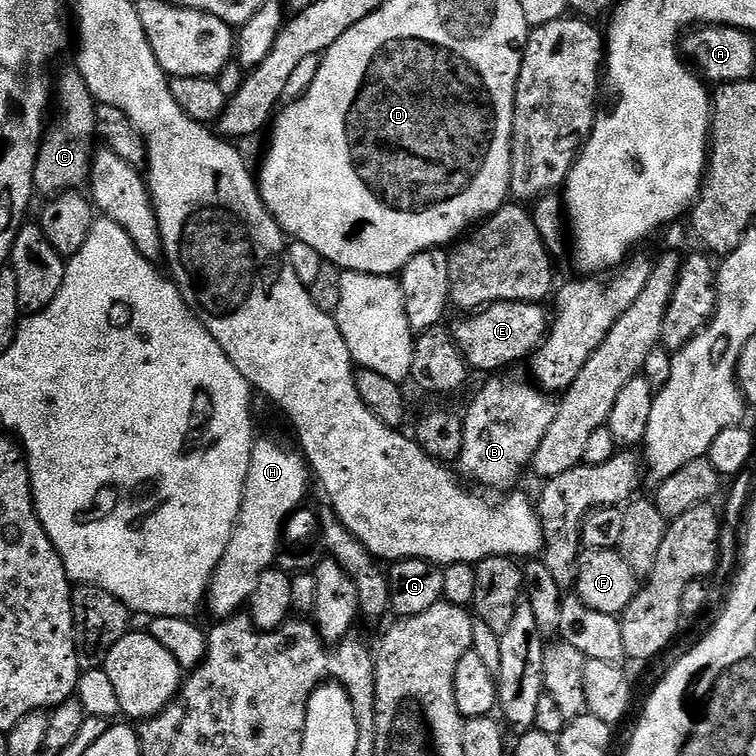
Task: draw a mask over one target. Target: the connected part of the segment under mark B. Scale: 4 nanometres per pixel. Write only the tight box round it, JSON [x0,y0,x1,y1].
[458,374,558,490]

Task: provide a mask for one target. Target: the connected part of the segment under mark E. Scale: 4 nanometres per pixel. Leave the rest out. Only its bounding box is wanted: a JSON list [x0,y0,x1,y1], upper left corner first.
[454,302,550,374]

